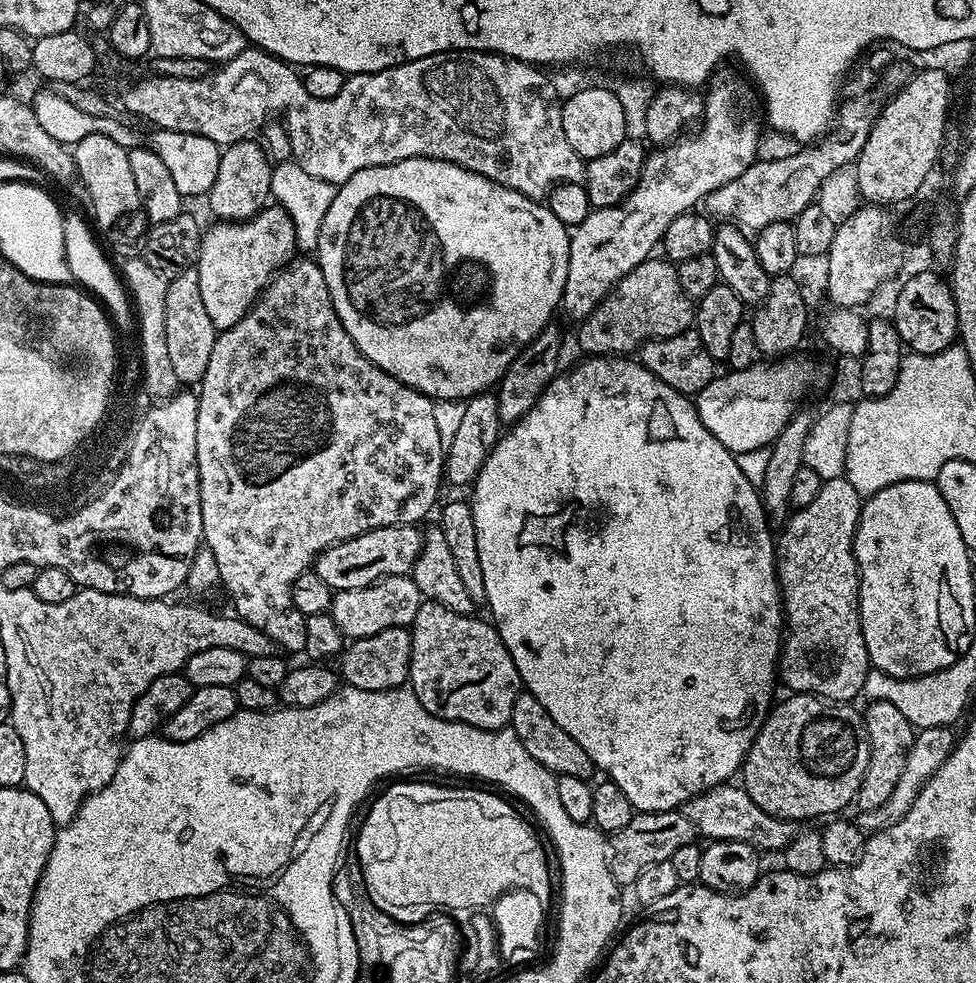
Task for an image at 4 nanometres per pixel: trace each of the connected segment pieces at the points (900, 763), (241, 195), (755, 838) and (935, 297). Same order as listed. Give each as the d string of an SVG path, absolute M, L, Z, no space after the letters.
M874 700L867 706L869 708L863 709L862 715L864 717L864 730L868 735L868 765L866 766L866 774L862 778L862 784L858 786L854 801L855 807L861 812L878 810L878 806L882 806L888 801L890 794L894 794L894 786L898 786L898 778L902 778L902 769L906 766L906 758L914 735L911 722L906 718L906 714L902 714L902 710L898 710L898 706L890 706L890 702L885 700Z
M255 139L229 144L220 153L217 178L207 192L208 208L220 222L239 222L256 216L269 203L272 191L270 178L274 164Z
M735 783L719 784L692 800L684 803L683 814L701 837L713 840L738 840L752 845L753 848L764 852L779 853L793 838L798 835L798 828L793 821L783 820L777 816L768 816L750 794Z
M920 272L910 277L896 296L894 323L900 343L913 353L933 356L949 348L957 339L956 310L949 281L939 280L932 272Z

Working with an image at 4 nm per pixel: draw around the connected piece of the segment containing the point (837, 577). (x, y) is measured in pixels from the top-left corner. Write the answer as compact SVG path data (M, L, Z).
M843 476L833 480L825 480L822 490L818 490L818 498L810 502L810 506L795 509L787 517L783 525L784 533L779 533L778 543L776 544L776 578L780 581L780 594L782 597L782 607L786 617L786 635L782 640L782 651L778 661L778 680L781 685L788 687L787 691L792 694L807 694L818 696L833 702L852 702L855 696L863 693L866 674L870 671L870 661L866 650L866 638L862 634L862 622L860 621L860 573L856 566L853 544L855 542L856 527L859 526L860 509L862 497L854 486Z

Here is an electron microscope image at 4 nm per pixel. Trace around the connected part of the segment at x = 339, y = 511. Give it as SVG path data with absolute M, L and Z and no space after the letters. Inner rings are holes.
M296 258L287 268L281 268L252 305L252 311L244 315L237 324L223 329L217 335L210 362L206 366L206 374L198 385L196 457L202 498L203 543L214 550L220 584L228 587L228 596L236 607L233 608L235 615L250 622L254 630L262 630L262 634L272 639L273 645L280 647L281 644L285 653L303 653L306 646L305 616L292 601L292 585L296 583L296 579L313 567L321 552L325 552L339 540L349 540L375 528L395 524L419 525L420 519L432 507L437 507L436 495L439 494L440 484L444 480L445 453L442 438L438 438L438 426L434 422L432 397L425 396L424 393L406 386L398 378L386 374L381 368L374 366L370 358L360 353L334 310L334 302L330 298L330 290L326 286L326 278L319 263L312 258Z

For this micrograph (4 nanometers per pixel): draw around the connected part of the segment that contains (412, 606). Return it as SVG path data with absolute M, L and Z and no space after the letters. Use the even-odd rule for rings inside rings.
M411 575L383 576L370 586L336 592L332 598L330 615L341 634L349 641L354 641L370 634L378 634L378 630L408 628L414 622L421 603L420 591Z

